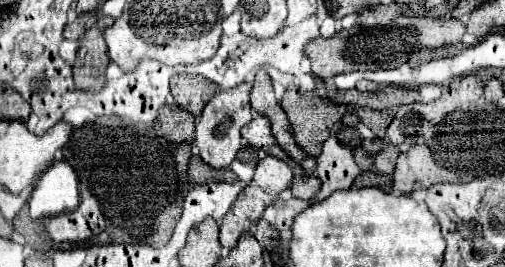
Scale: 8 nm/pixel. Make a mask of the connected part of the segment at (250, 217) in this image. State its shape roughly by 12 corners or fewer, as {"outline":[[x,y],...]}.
{"outline":[[265,156],[223,218],[221,246],[241,234],[293,182],[293,170]]}

